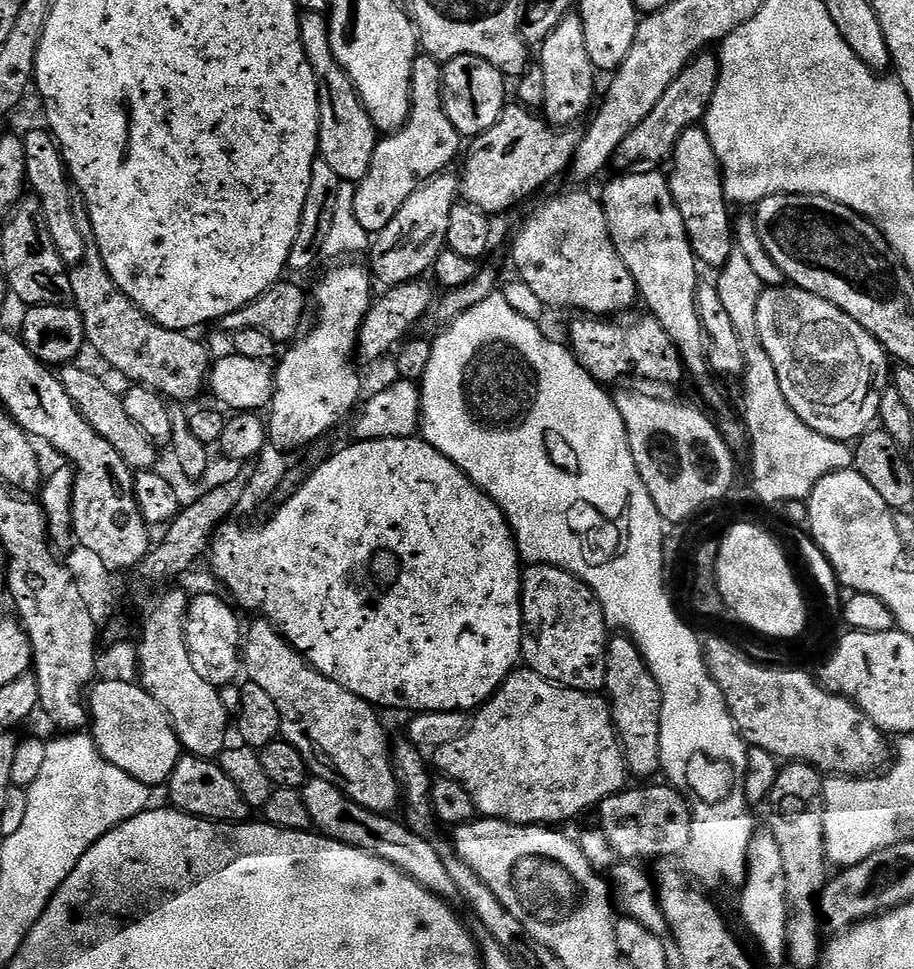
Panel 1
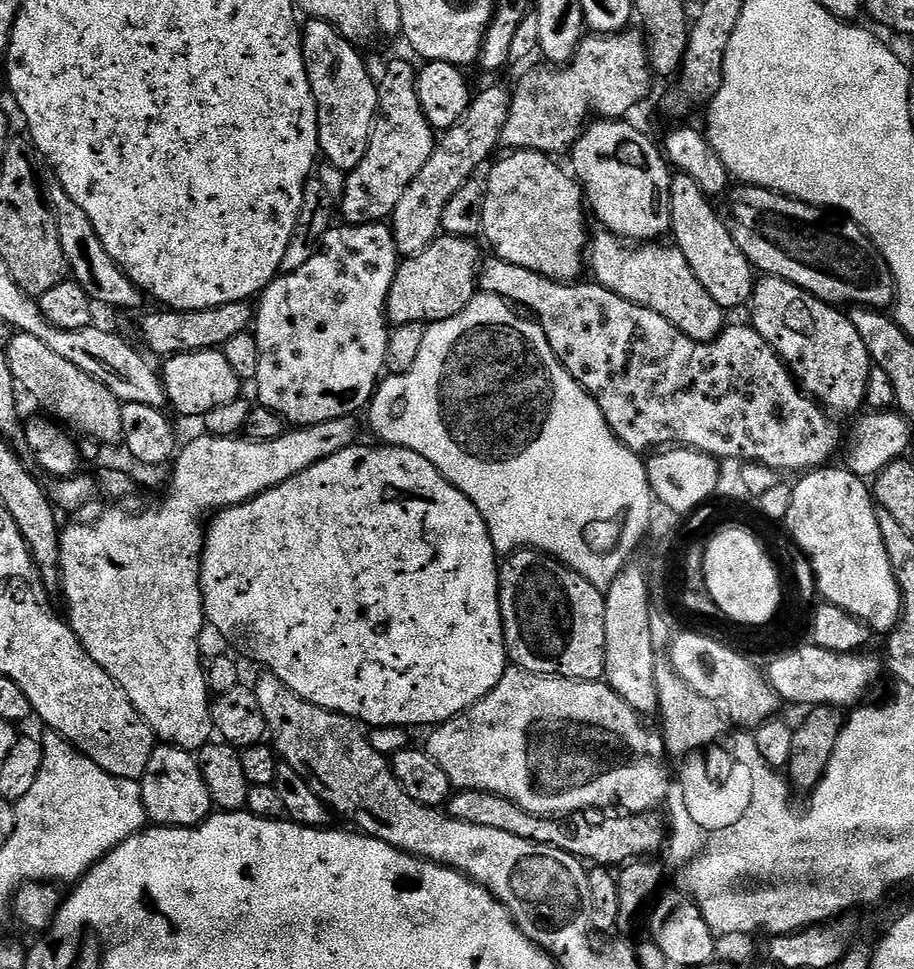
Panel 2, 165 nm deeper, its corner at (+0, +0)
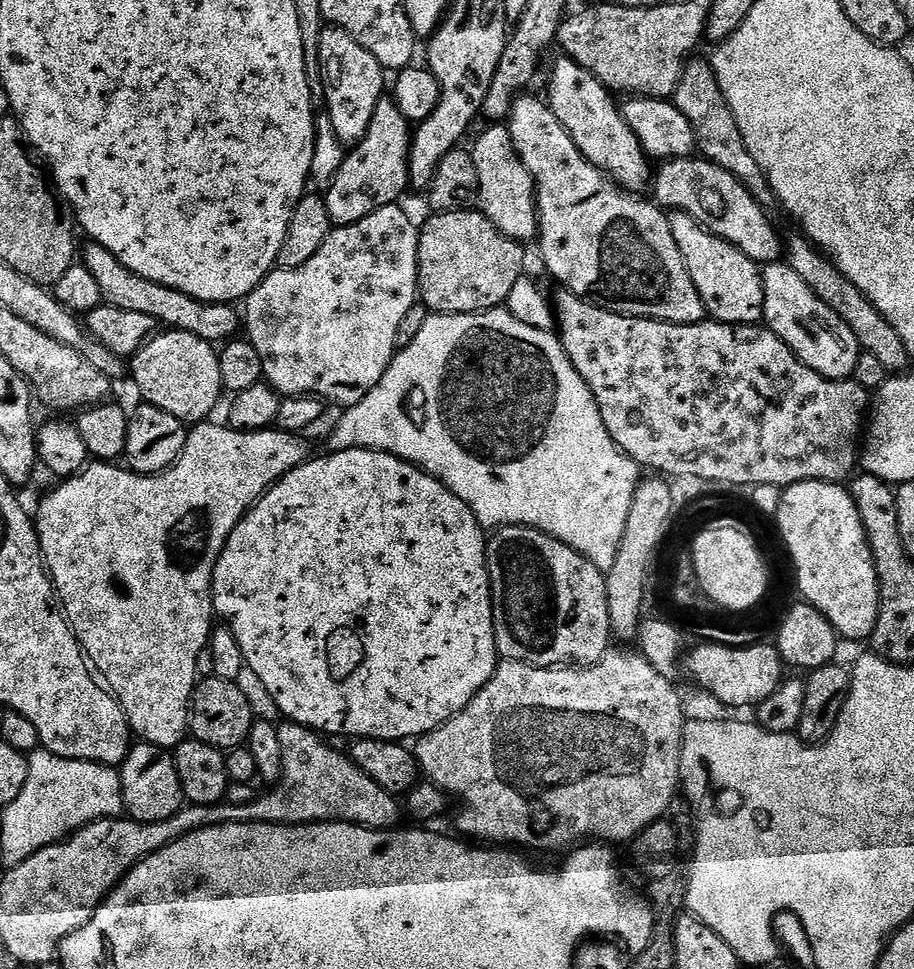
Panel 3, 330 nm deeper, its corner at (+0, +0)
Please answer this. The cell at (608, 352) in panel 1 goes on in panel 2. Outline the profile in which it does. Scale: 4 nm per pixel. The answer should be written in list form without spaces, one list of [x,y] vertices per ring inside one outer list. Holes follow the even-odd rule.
[[[494,254],[489,255],[489,260],[487,257],[481,263],[478,277],[480,292],[494,294],[498,298],[508,301],[513,306],[519,306],[521,309],[529,308],[529,310],[524,310],[531,313],[538,321],[540,329],[544,331],[546,338],[550,342],[550,350],[554,350],[558,362],[562,362],[562,366],[566,366],[566,370],[570,370],[570,374],[588,391],[590,398],[594,398],[594,402],[598,402],[606,422],[614,430],[616,437],[632,452],[648,454],[653,450],[664,450],[669,446],[679,446],[704,452],[708,456],[716,457],[721,462],[725,460],[739,460],[741,462],[762,464],[768,468],[775,469],[780,474],[785,474],[785,472],[803,474],[809,470],[825,467],[831,461],[828,459],[839,448],[841,451],[842,436],[840,440],[840,428],[831,420],[833,417],[821,405],[817,404],[807,392],[801,389],[800,385],[792,377],[791,372],[788,371],[787,366],[784,365],[783,358],[774,350],[774,346],[770,346],[770,342],[766,342],[766,338],[762,338],[762,334],[758,334],[758,330],[752,327],[751,323],[729,323],[717,340],[698,342],[694,338],[682,334],[682,330],[678,330],[678,326],[674,326],[669,320],[662,318],[662,314],[654,314],[654,310],[638,306],[634,302],[630,302],[626,298],[606,290],[595,282],[584,283],[563,284],[557,280],[546,278],[542,274],[534,274],[534,270],[526,270],[526,266],[514,266],[514,262],[506,262]]]

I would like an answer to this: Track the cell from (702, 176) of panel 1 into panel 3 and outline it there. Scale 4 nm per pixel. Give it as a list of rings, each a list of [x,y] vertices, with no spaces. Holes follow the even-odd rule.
[[[679,210],[667,213],[670,222],[670,234],[674,234],[674,242],[678,242],[678,250],[686,262],[686,270],[698,290],[704,303],[705,313],[711,319],[722,324],[755,324],[759,325],[764,318],[764,277],[761,265],[757,264],[742,250],[738,250],[730,242],[718,238],[713,232],[708,232],[700,225],[699,220],[690,218],[690,214]]]

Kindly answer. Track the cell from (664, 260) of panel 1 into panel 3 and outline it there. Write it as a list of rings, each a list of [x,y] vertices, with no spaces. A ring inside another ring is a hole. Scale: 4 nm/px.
[[[560,58],[553,66],[546,103],[554,118],[566,126],[570,138],[574,138],[574,146],[578,146],[580,153],[595,168],[602,170],[624,191],[640,194],[647,184],[649,187],[653,183],[654,168],[649,156],[642,150],[642,142],[638,142],[634,130],[626,126],[623,111],[612,100],[615,100],[613,93],[605,84],[598,82],[598,78],[594,78],[589,68],[578,66],[578,62],[567,58]]]

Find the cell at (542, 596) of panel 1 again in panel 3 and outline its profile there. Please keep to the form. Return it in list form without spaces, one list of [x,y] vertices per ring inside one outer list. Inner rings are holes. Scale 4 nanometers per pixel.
[[[522,526],[497,528],[487,537],[488,577],[492,583],[492,617],[496,651],[505,661],[533,664],[535,668],[591,666],[613,643],[605,573],[570,546],[545,532]]]

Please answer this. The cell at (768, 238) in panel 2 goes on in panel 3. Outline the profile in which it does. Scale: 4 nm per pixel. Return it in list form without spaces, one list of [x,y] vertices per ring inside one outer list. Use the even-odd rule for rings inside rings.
[[[703,158],[665,160],[655,169],[655,188],[654,200],[659,207],[690,214],[706,231],[730,242],[757,264],[775,264],[781,259],[786,244],[782,236],[780,240],[780,232],[772,225],[771,218],[764,213],[767,212],[765,205],[758,203],[734,174],[726,174],[722,166]]]

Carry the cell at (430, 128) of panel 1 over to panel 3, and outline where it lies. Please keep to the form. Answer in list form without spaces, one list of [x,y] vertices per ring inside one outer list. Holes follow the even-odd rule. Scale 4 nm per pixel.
[[[385,98],[378,102],[374,118],[370,118],[370,130],[366,138],[345,155],[342,170],[326,189],[324,201],[330,210],[333,225],[353,224],[379,208],[397,203],[404,191],[409,191],[408,155],[412,145],[414,128],[398,110],[395,99]]]

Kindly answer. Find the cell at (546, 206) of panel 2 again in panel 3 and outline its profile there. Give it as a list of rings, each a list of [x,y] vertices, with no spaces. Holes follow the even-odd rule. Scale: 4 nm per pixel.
[[[500,122],[488,126],[477,138],[476,145],[471,145],[470,151],[474,166],[478,169],[478,211],[494,222],[506,238],[521,242],[535,241],[540,231],[540,219],[536,217],[536,183],[516,153],[507,127]]]

